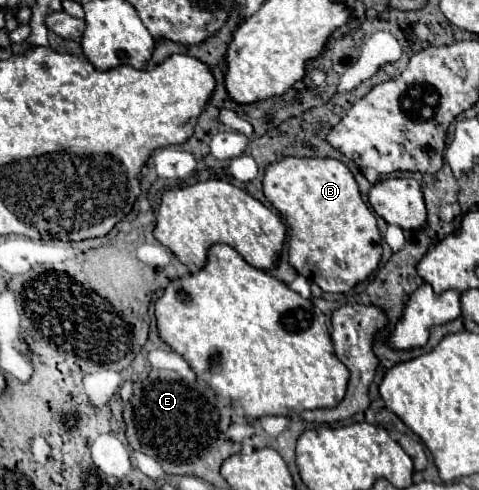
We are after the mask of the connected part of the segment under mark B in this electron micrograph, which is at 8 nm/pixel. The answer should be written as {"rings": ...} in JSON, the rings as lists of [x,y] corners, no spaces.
{"rings":[[[285,157],[273,165],[267,167],[265,171],[265,177],[263,177],[263,193],[265,197],[269,199],[269,203],[279,211],[279,215],[287,221],[289,225],[289,263],[297,269],[299,275],[307,277],[309,281],[317,283],[323,291],[327,293],[347,293],[349,289],[353,289],[359,281],[365,281],[379,265],[381,261],[381,233],[379,233],[379,227],[377,227],[377,219],[375,215],[369,211],[369,207],[363,203],[361,199],[361,193],[359,193],[359,187],[357,187],[357,181],[353,177],[353,173],[337,159],[321,159],[321,157],[311,157],[311,159],[299,159],[299,157]]]}

